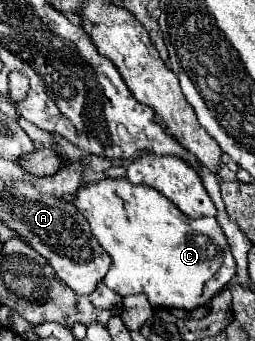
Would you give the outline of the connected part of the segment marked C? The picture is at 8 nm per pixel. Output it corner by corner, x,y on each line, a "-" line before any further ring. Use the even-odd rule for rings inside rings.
104,178
90,186
80,186
74,206
82,210
92,226
92,234
98,238
102,248
110,254
112,266
104,276
104,284
118,292
120,296
128,294
146,294
154,308
184,308
194,310
208,304
214,294
226,288
226,284
236,274
234,258
230,246
226,246
226,236
214,218
186,218
178,214
172,202
166,202
162,194
150,190
150,186
134,186
122,178

